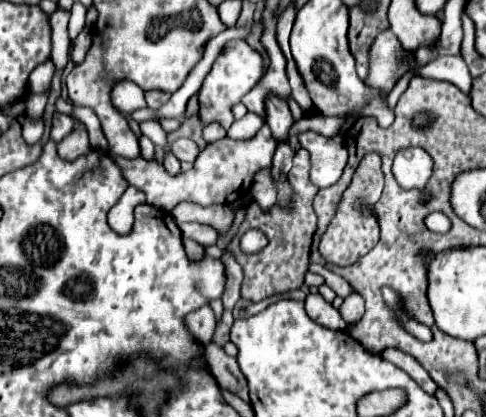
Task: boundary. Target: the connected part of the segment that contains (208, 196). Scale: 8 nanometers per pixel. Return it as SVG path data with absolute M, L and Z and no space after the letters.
M264 126L252 140L230 140L222 138L214 144L208 144L200 156L196 158L192 170L180 172L176 176L170 176L162 164L154 160L126 160L126 158L114 158L116 164L122 168L124 178L140 188L146 194L146 202L172 212L174 206L180 202L194 202L200 206L212 206L212 204L232 204L234 200L240 200L250 190L252 178L258 170L268 168L272 164L272 156L276 152L276 140L272 138L272 132L268 126Z

